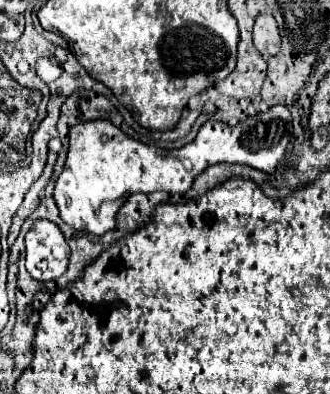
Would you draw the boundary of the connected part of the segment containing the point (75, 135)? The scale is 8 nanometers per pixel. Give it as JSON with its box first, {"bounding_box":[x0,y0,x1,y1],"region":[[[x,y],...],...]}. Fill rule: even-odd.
{"bounding_box":[53,121,267,235],"region":[[[91,121],[79,123],[69,131],[69,153],[61,175],[57,177],[53,199],[59,209],[59,217],[73,229],[103,235],[115,227],[115,217],[119,207],[125,201],[125,195],[131,193],[187,193],[193,185],[193,179],[203,173],[209,165],[215,163],[239,163],[257,167],[265,173],[267,169],[267,151],[255,149],[255,143],[249,137],[233,137],[233,127],[219,121],[207,121],[199,129],[197,137],[181,149],[159,149],[153,145],[139,143],[127,137],[111,121]]]}

